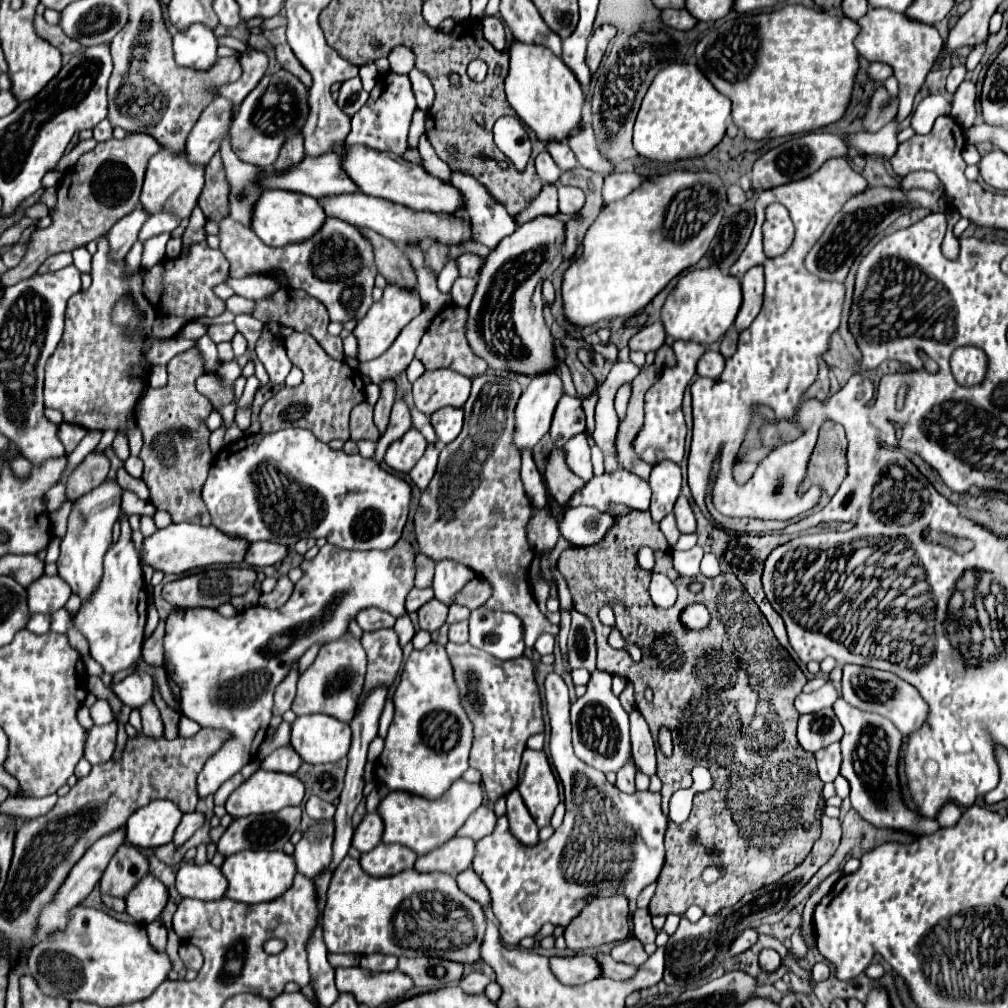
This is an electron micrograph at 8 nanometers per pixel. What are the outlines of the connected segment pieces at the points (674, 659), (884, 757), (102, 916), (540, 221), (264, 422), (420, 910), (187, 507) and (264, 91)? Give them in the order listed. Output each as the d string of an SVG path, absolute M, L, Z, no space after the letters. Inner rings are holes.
M631 512L627 516L617 518L617 524L609 530L605 540L599 544L569 548L561 552L557 568L569 584L575 608L593 620L593 628L597 634L597 668L607 670L611 674L619 672L619 676L625 676L633 682L635 706L645 716L653 736L657 736L661 726L667 726L673 734L673 746L675 746L673 756L667 758L657 750L657 776L663 782L661 788L663 812L669 814L669 798L673 792L681 788L691 788L693 784L691 770L695 766L705 766L713 776L713 788L695 794L693 810L689 818L683 824L675 824L671 820L667 822L667 834L665 834L667 856L665 856L665 866L657 878L657 890L655 896L651 898L649 914L683 916L685 910L693 904L705 910L705 914L717 914L721 908L729 908L737 904L745 894L781 880L787 872L791 872L795 866L799 866L805 860L817 836L821 836L821 814L823 814L821 810L825 800L821 796L823 782L817 776L813 754L805 752L801 744L797 744L797 736L793 736L793 780L741 780L741 772L757 772L761 764L769 764L769 760L773 760L773 748L777 748L777 744L785 744L781 736L785 736L789 728L797 732L799 712L795 710L793 700L807 684L803 670L795 664L789 652L781 648L781 644L773 636L771 626L767 624L765 616L761 614L753 598L747 594L747 590L741 586L737 576L733 576L731 572L719 574L717 578L705 578L703 574L699 574L697 582L703 584L703 590L691 592L689 584L693 580L679 576L673 570L671 548L667 546L667 540L659 530L659 524L651 520L649 512ZM643 546L655 550L653 570L645 570L637 562L637 552ZM655 572L669 576L671 582L677 584L679 598L675 606L659 608L653 604L649 596L649 580L651 574ZM693 600L705 600L711 612L711 624L709 630L691 632L689 638L687 630L679 624L679 612ZM605 604L613 608L615 628L623 634L623 640L633 642L641 648L643 654L641 662L633 662L627 650L613 650L609 646L607 636L611 632L611 626L602 624L597 616L597 612ZM645 686L653 688L655 692L653 702L645 700L643 696ZM769 784L785 784L785 788L789 788L789 796L781 796L781 788L769 788ZM713 864L723 866L727 874L723 876L723 880L717 880L715 884L707 886L701 882L701 872L705 866L713 866Z
M843 698L833 704L833 710L839 722L845 728L845 736L841 740L843 764L841 776L849 780L851 786L851 806L873 826L877 828L895 828L909 830L915 834L931 834L939 828L939 822L933 818L925 818L919 812L913 812L905 806L901 784L899 784L899 752L903 744L901 732L893 726L891 720L849 706Z
M87 906L73 908L73 912L69 912L69 924L65 926L65 932L53 932L49 940L33 946L25 964L25 972L35 978L37 986L47 996L65 996L67 1000L83 1000L97 1006L119 1006L143 1000L167 978L169 970L171 962L167 954L155 952L149 946L147 932L141 924L121 922L103 910Z
M535 218L531 222L521 224L511 236L505 236L483 260L481 272L477 274L477 288L471 304L467 306L467 324L465 336L475 356L481 356L491 370L497 372L517 372L523 376L539 376L541 372L557 370L555 360L555 344L549 328L543 320L543 300L541 300L541 284L545 278L553 274L553 270L561 264L561 242L563 242L563 222L551 218Z
M293 332L291 336L285 338L285 348L287 348L287 356L289 360L299 366L303 370L303 382L295 388L281 388L273 398L269 398L259 414L259 422L261 422L261 434L269 434L269 432L277 432L283 428L305 428L311 430L321 442L329 442L329 440L349 440L349 412L355 404L365 400L363 394L363 378L357 370L353 370L347 362L337 362L331 356L327 356L323 352L323 348L317 344L317 340L313 340L313 336L309 336L307 332Z
M345 856L329 882L323 912L323 940L329 952L433 956L473 964L481 958L485 924L487 918L481 904L461 892L449 874L423 874L413 868L389 878L373 878L357 860Z
M195 348L177 354L167 364L167 386L145 388L137 404L137 426L143 432L143 448L139 458L145 464L141 480L147 484L151 504L159 510L167 510L173 522L191 522L209 526L209 512L201 500L201 484L207 480L207 472L213 462L209 450L209 434L205 420L213 406L207 396L195 390L195 380L203 374L203 362Z
M285 68L275 74L265 74L261 78L261 84L253 88L253 92L243 100L237 110L231 128L233 148L241 160L271 168L277 160L281 144L285 144L285 140L289 140L293 132L303 130L305 116L309 116L309 88Z

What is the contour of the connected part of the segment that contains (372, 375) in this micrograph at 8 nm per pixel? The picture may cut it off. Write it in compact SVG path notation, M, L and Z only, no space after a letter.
M423 310L415 320L411 320L401 330L397 340L391 344L391 348L385 354L381 354L375 360L359 364L359 372L363 376L367 376L373 384L381 384L385 380L395 380L401 372L405 372L405 368L413 360L419 340L425 334L431 320L433 320L433 314L429 310Z

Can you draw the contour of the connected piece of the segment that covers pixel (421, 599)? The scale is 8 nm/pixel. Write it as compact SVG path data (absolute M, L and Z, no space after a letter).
M413 588L411 592L409 592L409 596L407 596L407 604L405 604L405 608L407 608L407 612L417 612L423 604L427 604L427 602L431 602L435 596L433 596L433 590L431 588Z

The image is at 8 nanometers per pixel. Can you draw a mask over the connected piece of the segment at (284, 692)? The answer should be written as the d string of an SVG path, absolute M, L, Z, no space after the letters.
M293 664L289 676L277 686L275 690L275 706L273 706L273 714L281 716L283 712L287 712L291 708L291 702L295 698L295 684L297 684L297 664Z

